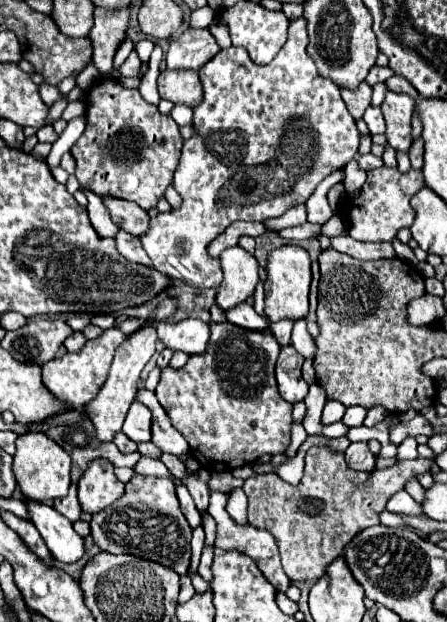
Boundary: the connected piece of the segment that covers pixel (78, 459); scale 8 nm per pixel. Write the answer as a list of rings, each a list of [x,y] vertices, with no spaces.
[[[89,418],[81,420],[79,424],[57,426],[53,430],[47,430],[45,434],[69,452],[73,460],[73,468],[71,468],[73,484],[79,482],[83,472],[87,470],[87,464],[95,458],[109,458],[111,462],[115,462],[115,466],[129,466],[129,468],[135,468],[135,464],[143,458],[143,454],[139,452],[133,452],[127,456],[121,454],[113,442],[97,442],[97,434]]]

